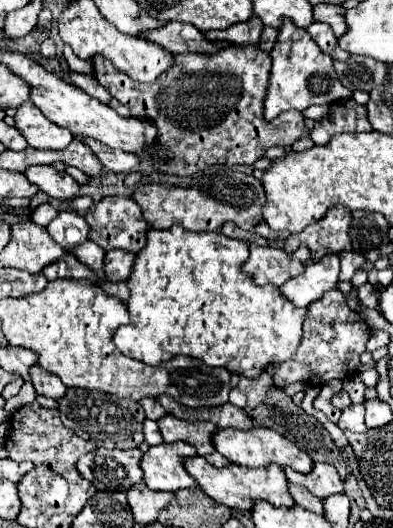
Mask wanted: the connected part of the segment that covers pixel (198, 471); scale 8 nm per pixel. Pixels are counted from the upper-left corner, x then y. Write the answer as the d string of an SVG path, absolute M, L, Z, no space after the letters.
M195 455L191 459L183 459L185 471L189 471L189 475L193 479L197 479L197 485L201 485L201 489L215 499L217 503L223 503L231 509L251 509L255 499L263 499L275 507L293 507L293 499L289 495L287 489L287 477L283 473L281 467L277 467L275 463L271 463L269 467L255 467L255 469L247 469L241 467L237 463L229 463L229 467L213 467L211 463L207 463L203 457Z

